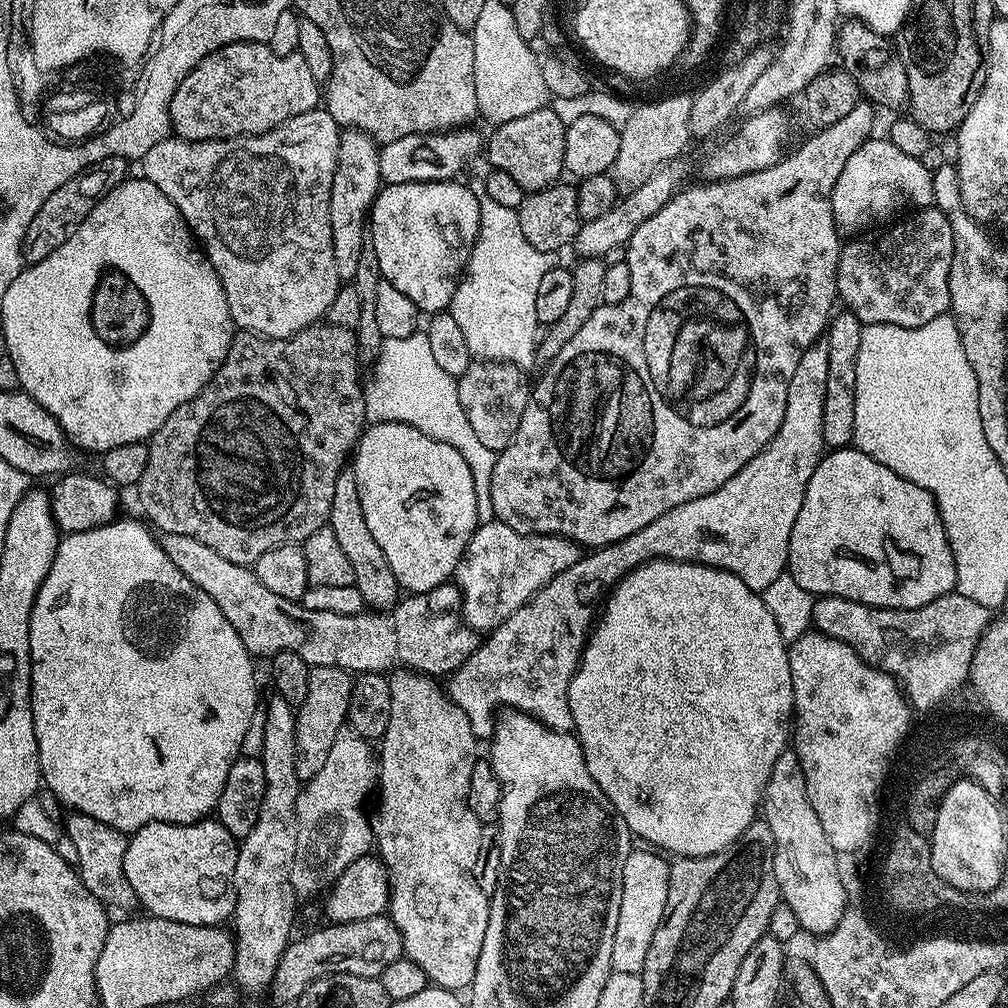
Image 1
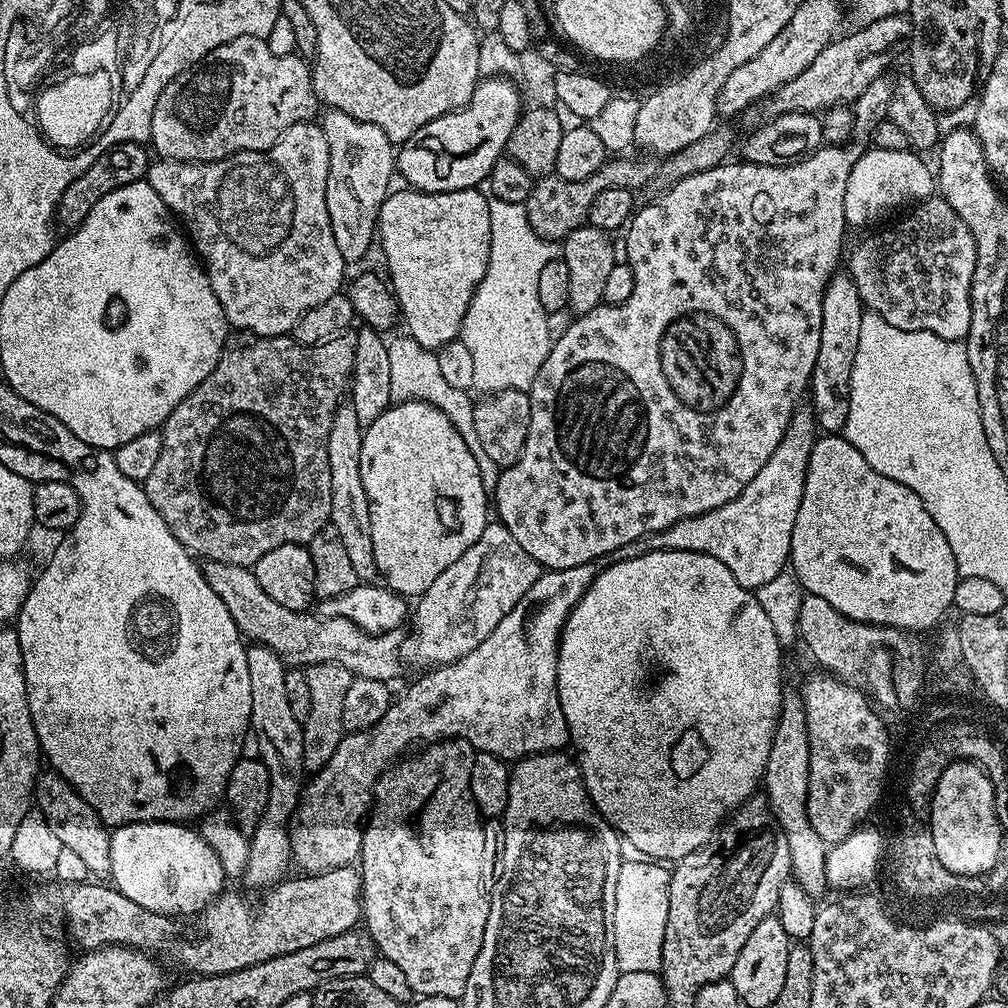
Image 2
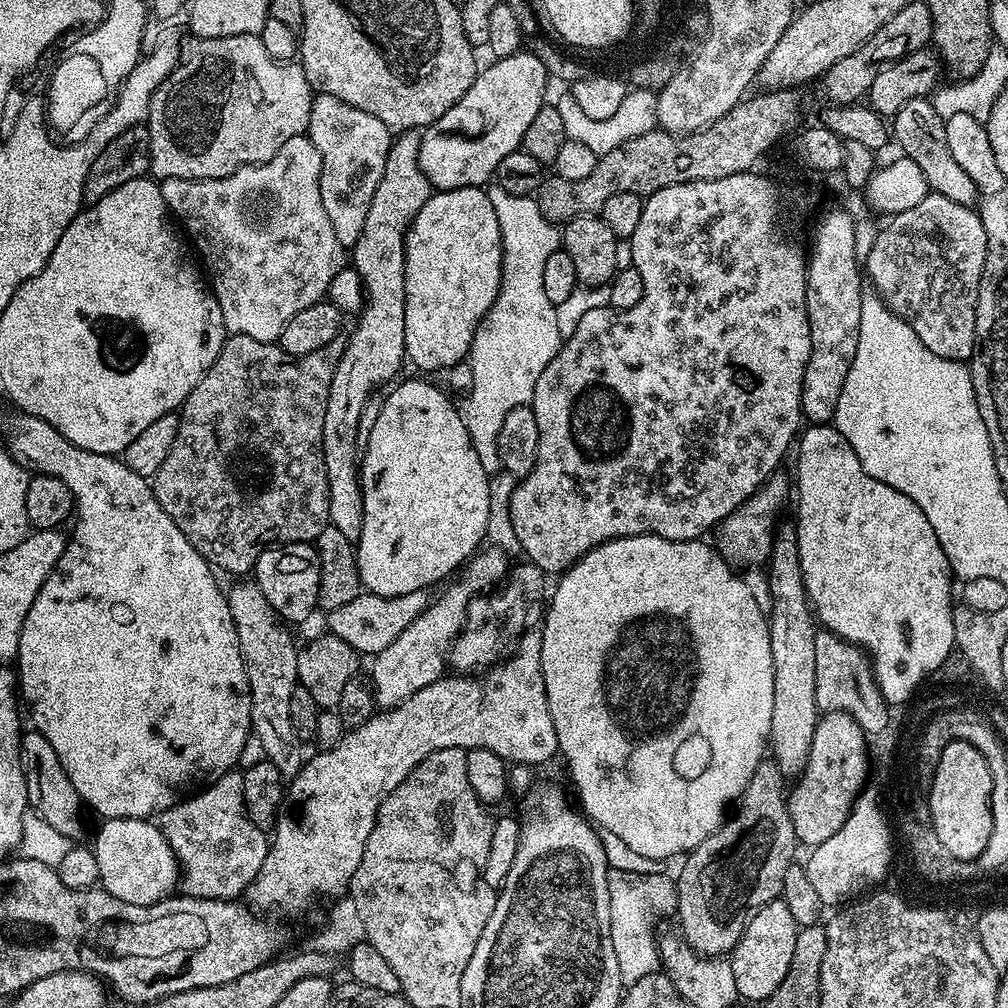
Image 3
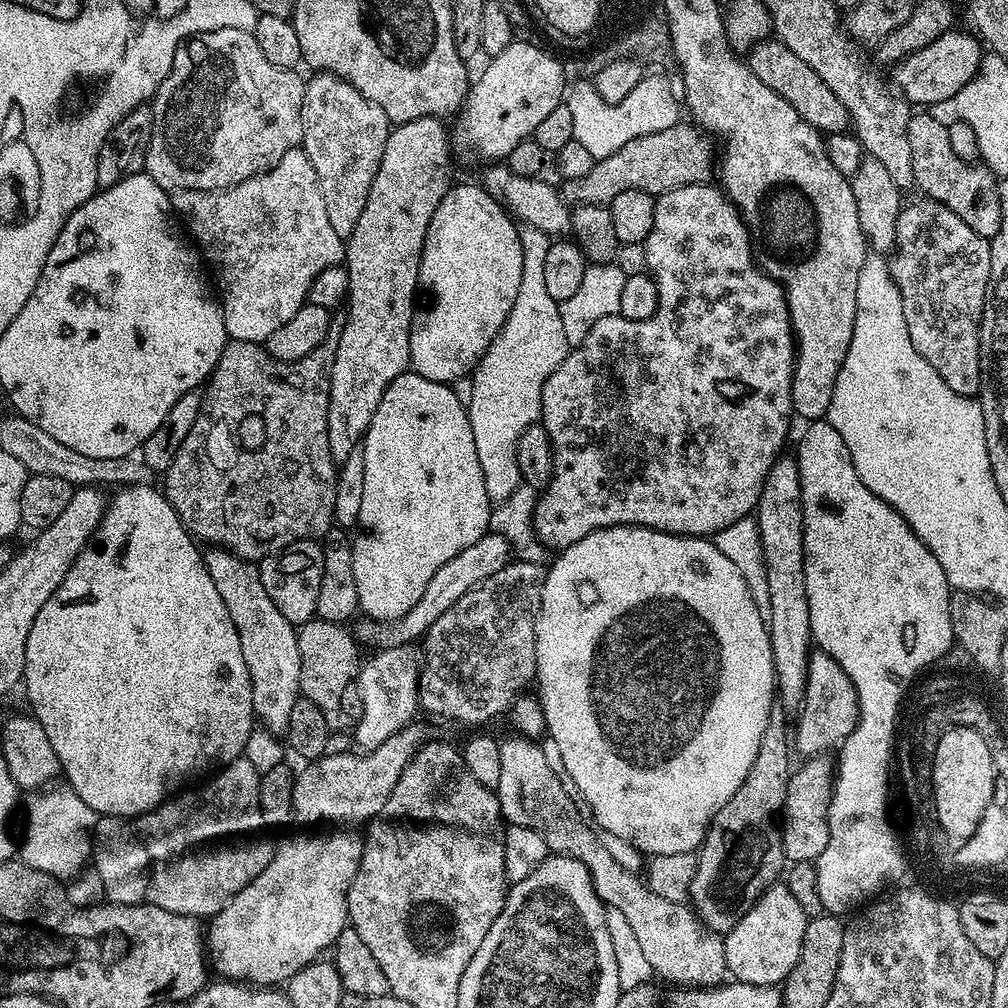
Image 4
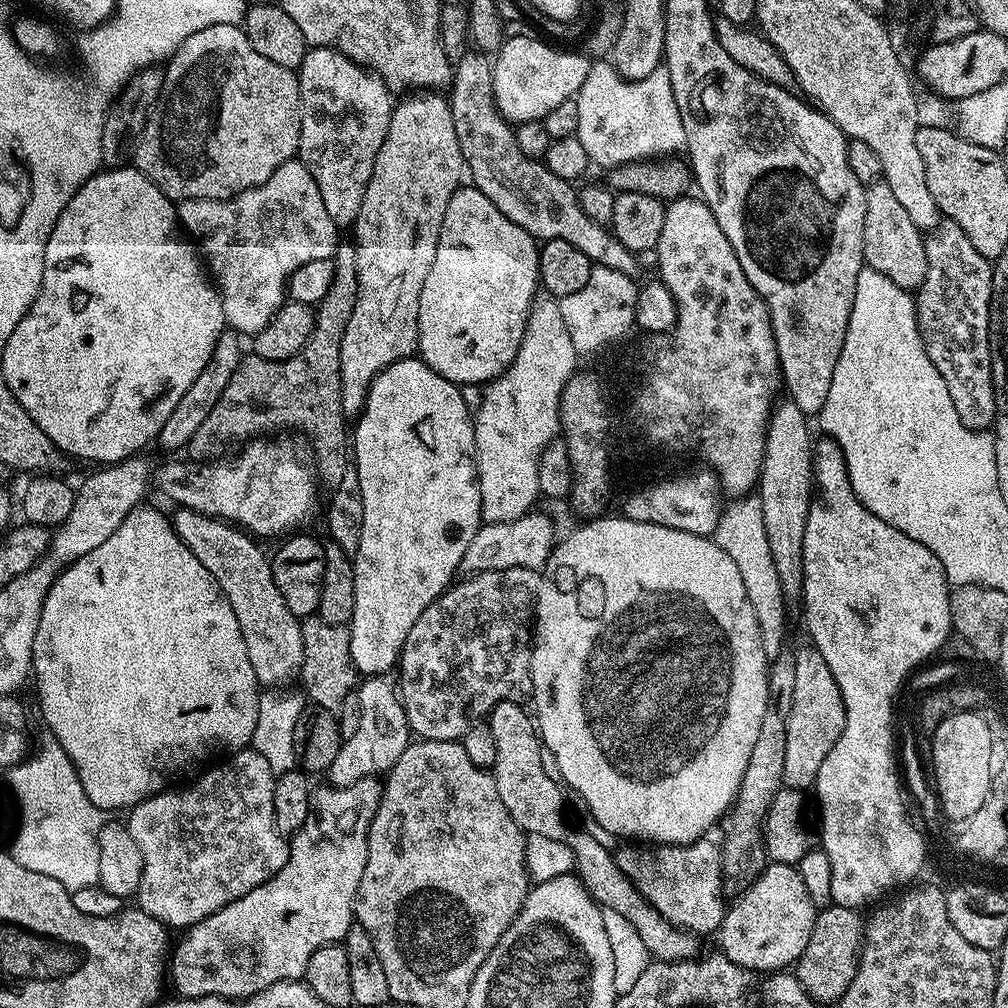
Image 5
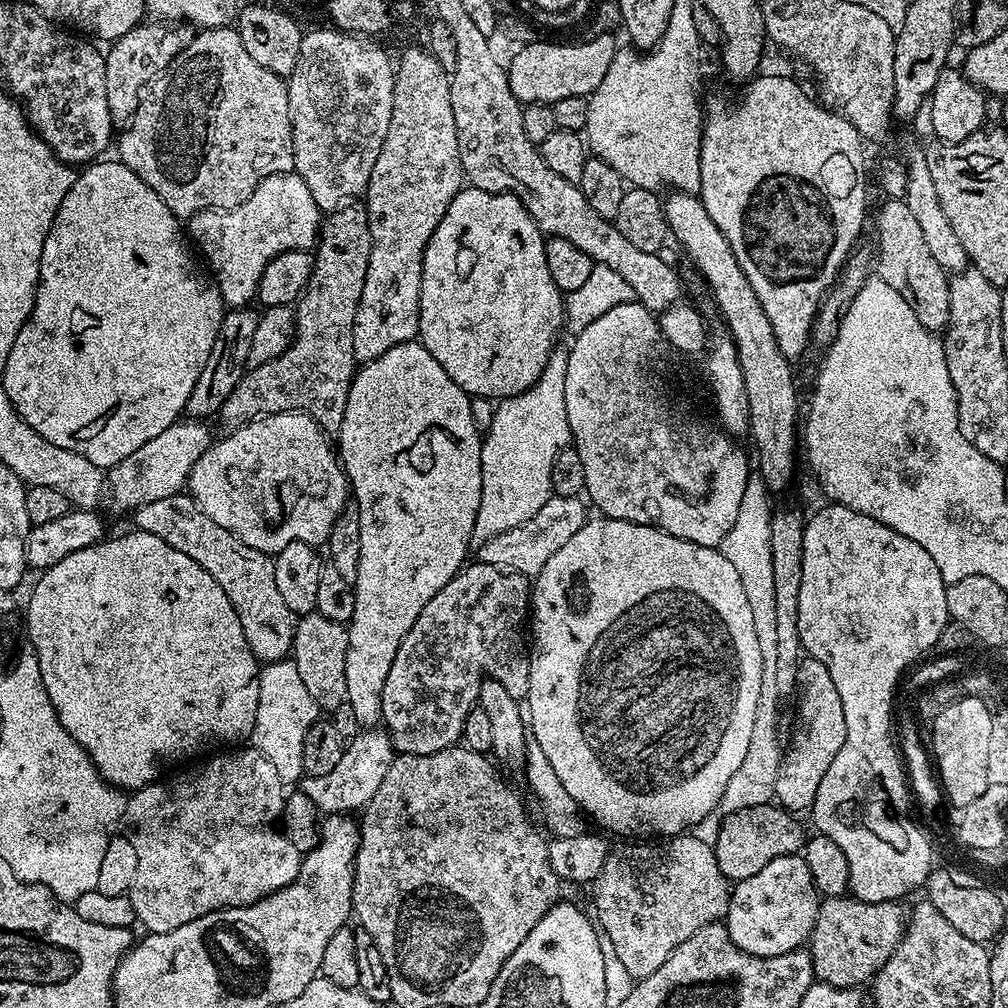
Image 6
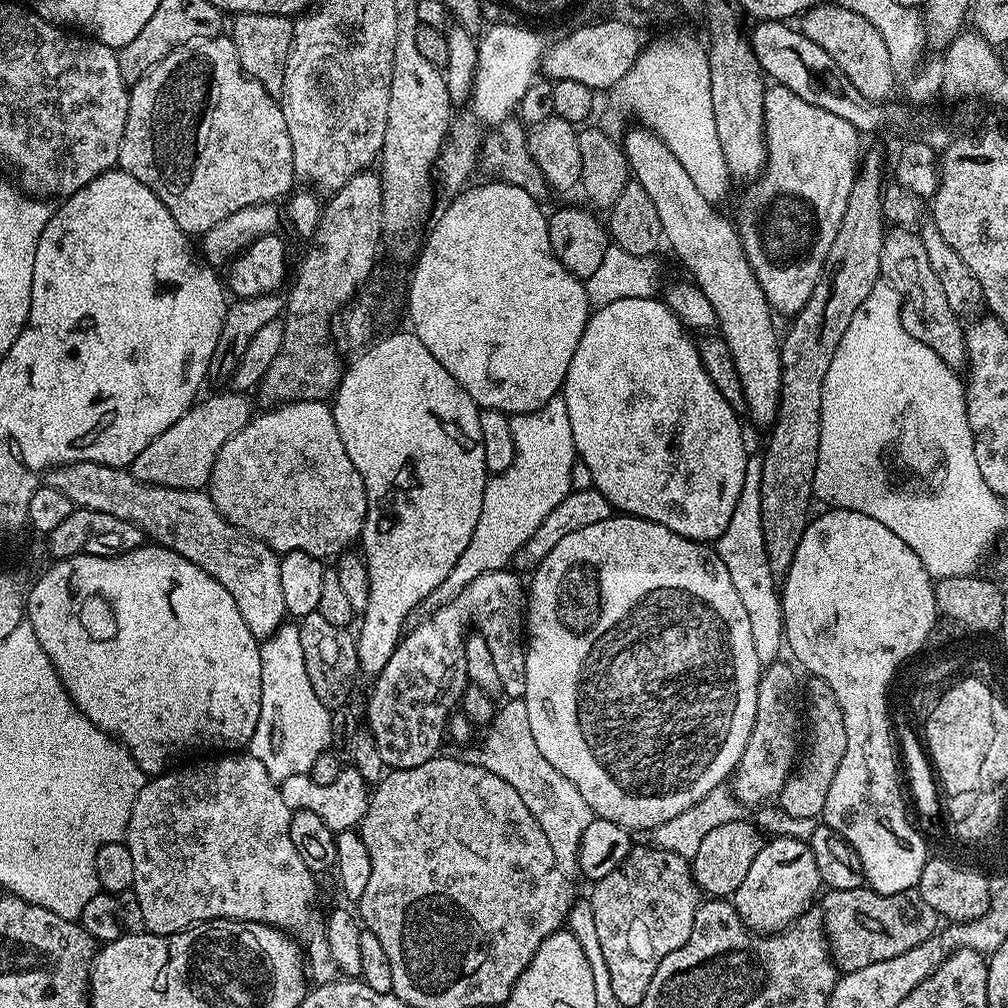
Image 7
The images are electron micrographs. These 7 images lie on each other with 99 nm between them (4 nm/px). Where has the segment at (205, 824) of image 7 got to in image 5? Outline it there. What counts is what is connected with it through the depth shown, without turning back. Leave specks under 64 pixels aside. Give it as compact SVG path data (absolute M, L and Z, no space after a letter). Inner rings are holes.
M251 746L231 753L220 763L224 762L202 773L193 784L185 788L169 787L135 804L127 813L128 833L134 838L134 846L138 846L144 863L140 885L134 893L135 903L140 911L172 930L187 930L202 922L210 914L230 906L230 902L250 894L254 886L262 886L286 866L288 840L280 835L274 822L277 773L270 770L270 762Z

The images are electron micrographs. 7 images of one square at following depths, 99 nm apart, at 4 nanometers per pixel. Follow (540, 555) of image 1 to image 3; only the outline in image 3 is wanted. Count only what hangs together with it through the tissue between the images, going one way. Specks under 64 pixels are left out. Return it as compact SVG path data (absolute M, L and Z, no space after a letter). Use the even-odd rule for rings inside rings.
M481 547L463 565L459 573L460 581L457 584L449 583L449 588L437 600L435 597L429 603L428 609L418 614L418 618L414 618L414 622L410 622L410 626L406 626L406 630L402 630L402 634L398 634L398 638L390 642L390 646L386 646L386 650L375 653L373 660L376 661L372 664L370 684L375 691L377 709L387 710L398 706L406 702L410 694L418 694L422 686L430 686L430 682L445 675L448 650L462 630L469 602L475 596L497 587L509 571L508 556L502 549Z

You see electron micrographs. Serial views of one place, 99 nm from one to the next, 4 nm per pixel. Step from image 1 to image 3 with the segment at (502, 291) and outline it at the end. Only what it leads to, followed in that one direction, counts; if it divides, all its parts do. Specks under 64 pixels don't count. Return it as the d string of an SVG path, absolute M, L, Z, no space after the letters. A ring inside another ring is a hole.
M494 182L487 185L486 191L490 206L494 206L494 214L498 218L498 230L502 234L502 278L498 298L494 298L494 306L490 306L490 310L484 315L472 339L470 363L474 370L474 390L466 397L465 404L468 405L463 405L462 415L466 430L470 434L470 442L474 442L474 450L478 450L482 470L496 474L502 468L496 443L506 416L515 407L531 405L534 386L538 386L542 370L550 366L562 343L557 327L556 305L550 302L550 298L546 298L546 290L542 287L542 273L550 254L561 251L562 232L557 225L544 217L533 197L510 194Z

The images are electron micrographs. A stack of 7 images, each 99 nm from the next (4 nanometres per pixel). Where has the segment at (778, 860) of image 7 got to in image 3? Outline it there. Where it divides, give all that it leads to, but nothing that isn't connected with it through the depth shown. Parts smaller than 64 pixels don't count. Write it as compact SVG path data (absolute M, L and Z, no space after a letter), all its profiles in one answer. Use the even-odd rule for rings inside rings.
M779 898L772 900L746 926L742 938L730 953L734 970L734 986L738 986L738 997L741 1001L757 1000L763 1002L778 990L786 970L790 970L790 958L794 955L794 938L798 929L786 902Z

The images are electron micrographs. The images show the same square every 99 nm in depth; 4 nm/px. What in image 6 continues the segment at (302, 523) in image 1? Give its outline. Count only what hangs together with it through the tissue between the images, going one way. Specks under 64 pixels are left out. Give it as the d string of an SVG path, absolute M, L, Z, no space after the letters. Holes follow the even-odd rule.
M353 202L323 217L320 238L314 249L316 261L308 284L298 301L296 312L296 338L278 358L257 368L248 368L244 377L234 386L230 398L220 407L218 421L224 430L241 428L260 416L275 412L305 412L329 434L339 433L342 418L346 418L346 398L350 394L352 377L358 371L354 354L354 318L358 314L358 302L362 298L362 286L366 286L366 266L370 262L370 226L368 210L363 203Z

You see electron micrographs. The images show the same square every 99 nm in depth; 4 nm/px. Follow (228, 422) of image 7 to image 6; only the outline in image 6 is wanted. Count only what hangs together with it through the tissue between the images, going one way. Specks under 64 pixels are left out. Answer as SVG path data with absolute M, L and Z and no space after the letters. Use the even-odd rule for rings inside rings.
M187 418L171 424L158 438L150 438L146 446L138 446L130 458L122 458L114 467L106 472L106 492L112 496L112 504L120 512L135 513L137 508L150 506L150 502L158 502L162 498L179 496L185 491L190 470L194 470L194 462L202 458L208 445L213 443L214 436L208 433L209 425Z

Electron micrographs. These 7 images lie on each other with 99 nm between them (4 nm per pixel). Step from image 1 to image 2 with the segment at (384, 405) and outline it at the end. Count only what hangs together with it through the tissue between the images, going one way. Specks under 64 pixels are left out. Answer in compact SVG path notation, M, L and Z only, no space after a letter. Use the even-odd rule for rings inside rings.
M401 334L396 341L392 340L388 344L388 350L391 371L390 394L393 401L421 400L442 410L446 414L446 418L450 418L454 430L458 430L458 434L462 434L466 446L470 446L470 454L474 454L474 458L478 462L478 470L482 474L482 486L489 494L495 493L496 483L502 469L485 453L481 443L478 442L478 433L474 428L474 400L470 398L471 395L468 392L457 390L454 386L450 386L450 382L446 382L446 377L442 375L440 367L438 367L436 352L430 348L423 348L413 336Z

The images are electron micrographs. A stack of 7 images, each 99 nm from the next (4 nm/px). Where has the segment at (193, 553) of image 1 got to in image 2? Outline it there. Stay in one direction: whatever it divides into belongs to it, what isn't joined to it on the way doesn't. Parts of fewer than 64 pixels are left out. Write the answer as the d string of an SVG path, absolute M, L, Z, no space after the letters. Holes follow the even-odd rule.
M204 560L202 567L206 582L210 582L210 590L214 590L214 594L218 594L222 602L226 602L226 610L230 610L230 618L234 618L241 636L274 650L289 665L338 662L346 666L346 670L350 670L353 677L361 676L387 682L394 681L399 674L400 647L403 649L406 644L403 631L367 632L346 618L322 618L311 611L286 610L286 606L274 602L274 598L270 598L270 594L266 594L262 586L258 586L258 578L252 568L213 560Z

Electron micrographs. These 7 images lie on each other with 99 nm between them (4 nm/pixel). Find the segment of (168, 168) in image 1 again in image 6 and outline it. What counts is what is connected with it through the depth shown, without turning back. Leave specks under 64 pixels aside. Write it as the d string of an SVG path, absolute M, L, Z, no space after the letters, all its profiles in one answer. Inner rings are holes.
M295 170L291 172L279 172L273 176L267 176L242 202L233 208L207 208L198 214L187 217L186 232L191 243L204 251L204 256L208 259L207 267L214 273L214 283L220 291L220 296L224 299L225 305L229 309L242 308L251 305L257 299L256 291L262 278L262 270L278 254L283 252L307 252L315 249L320 238L320 226L322 223L322 213L318 202L314 202L314 197L310 195L306 182Z

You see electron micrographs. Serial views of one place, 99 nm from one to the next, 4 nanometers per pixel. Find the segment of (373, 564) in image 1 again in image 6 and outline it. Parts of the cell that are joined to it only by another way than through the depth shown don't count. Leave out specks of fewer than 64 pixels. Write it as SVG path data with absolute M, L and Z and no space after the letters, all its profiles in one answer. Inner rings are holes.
M427 47L408 48L401 54L400 60L395 61L394 71L394 110L390 110L390 130L386 130L386 138L382 142L382 150L378 150L378 158L374 162L374 170L370 170L370 182L366 193L366 207L368 210L368 225L370 226L370 238L372 249L370 250L370 262L366 266L366 286L362 286L362 298L358 302L358 314L354 318L354 354L357 361L367 362L386 354L399 344L405 344L408 340L416 340L420 330L420 287L422 286L422 266L424 265L424 251L434 234L438 230L438 222L442 222L442 214L450 210L450 202L460 189L465 187L466 181L462 162L458 154L458 130L454 126L454 110L450 110L450 86L448 85L449 69L443 68L439 62L428 53Z

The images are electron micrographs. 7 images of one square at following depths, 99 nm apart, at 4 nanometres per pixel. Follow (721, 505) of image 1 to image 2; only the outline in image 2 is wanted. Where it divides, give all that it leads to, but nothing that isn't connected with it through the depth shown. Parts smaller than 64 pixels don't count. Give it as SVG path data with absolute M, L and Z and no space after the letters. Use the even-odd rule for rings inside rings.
M801 406L792 413L790 426L782 434L774 454L766 466L750 478L746 490L738 494L726 506L718 506L706 514L698 514L689 520L674 522L661 532L652 532L643 540L635 540L614 553L616 560L627 556L641 556L644 552L666 550L690 550L698 554L710 554L718 558L744 588L753 590L766 586L766 582L778 578L789 567L792 555L794 521L798 518L798 506L802 506L802 490L806 490L806 470L810 466L810 450L818 439L816 415L811 407ZM593 562L583 564L582 566L570 566L566 570L544 570L541 571L538 582L534 582L534 586L530 586L530 590L526 590L526 594L522 594L522 598L514 606L514 610L510 610L510 614L506 614L506 618L502 618L502 622L498 622L498 626L494 626L494 630L490 630L490 634L486 634L486 639L478 642L478 646L474 646L474 650L470 650L470 654L466 654L462 658L458 658L449 664L441 664L433 667L425 676L420 676L400 697L398 695L391 701L386 714L382 716L382 720L378 721L372 728L363 729L360 732L350 732L344 735L342 742L338 746L338 750L334 750L334 758L330 758L330 762L326 762L326 766L321 772L315 773L307 781L306 787L300 797L300 805L296 807L295 817L290 825L290 846L292 847L293 865L300 868L299 871L304 874L315 874L317 872L329 872L335 868L349 867L359 857L360 847L362 846L362 838L364 830L362 821L369 815L370 809L374 803L374 793L376 791L376 783L380 780L380 775L388 771L393 764L397 763L409 750L417 747L416 740L421 740L421 745L427 746L434 741L442 740L465 740L470 742L470 746L475 748L477 752L485 752L486 754L494 754L501 756L503 760L515 762L524 759L526 756L537 756L539 752L558 752L569 747L568 727L566 726L566 714L562 714L560 703L558 702L558 650L560 649L560 631L564 629L564 624L568 620L568 616L574 610L574 606L582 598L582 594L592 582L597 574L599 574L601 565Z

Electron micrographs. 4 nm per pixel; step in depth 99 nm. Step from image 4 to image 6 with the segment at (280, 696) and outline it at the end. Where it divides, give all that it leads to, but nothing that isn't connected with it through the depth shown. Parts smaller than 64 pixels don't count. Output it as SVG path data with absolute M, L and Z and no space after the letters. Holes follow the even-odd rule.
M187 494L162 498L158 502L150 502L150 506L137 508L134 519L139 531L154 534L154 538L162 538L167 544L174 546L174 550L182 550L186 558L194 558L194 562L198 562L198 566L202 566L202 570L206 570L210 578L214 578L214 582L218 582L218 586L226 590L226 598L230 598L230 606L234 606L238 622L242 622L242 634L246 634L246 642L250 642L250 650L256 655L257 661L272 664L291 653L297 617L290 606L286 606L282 594L278 594L278 586L274 583L274 560L269 553L254 550L254 546L246 546L246 542L230 534L230 530L222 530L222 526L218 526L214 518L206 518L206 514L202 514L202 510Z

